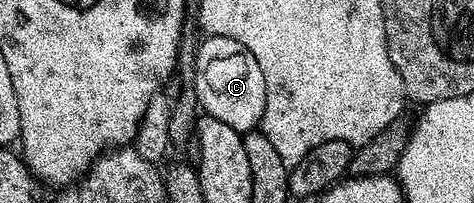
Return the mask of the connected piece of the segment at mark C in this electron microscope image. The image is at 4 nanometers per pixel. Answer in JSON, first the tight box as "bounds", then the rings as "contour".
{"bounds":[197,37,266,134],"contour":[[[215,37],[212,44],[214,58],[206,65],[206,85],[197,86],[201,108],[240,134],[257,130],[266,109],[266,79],[260,63],[236,39]]]}

